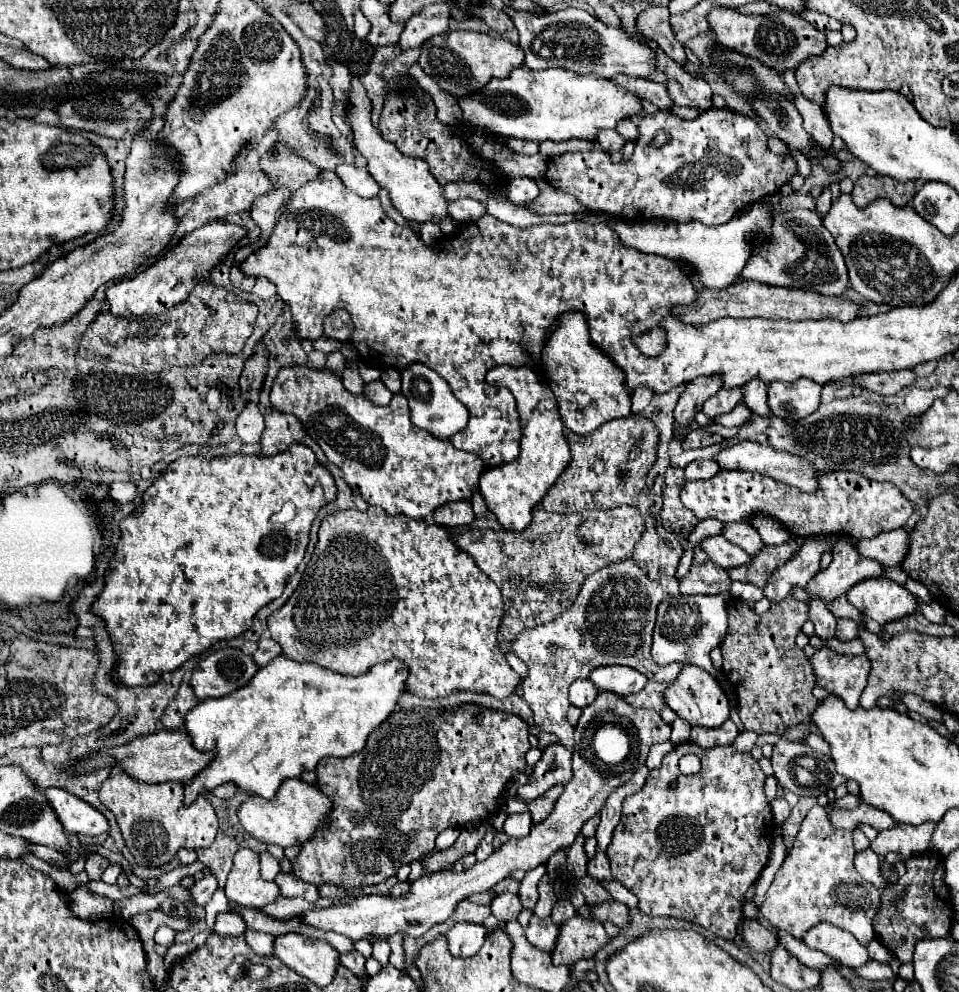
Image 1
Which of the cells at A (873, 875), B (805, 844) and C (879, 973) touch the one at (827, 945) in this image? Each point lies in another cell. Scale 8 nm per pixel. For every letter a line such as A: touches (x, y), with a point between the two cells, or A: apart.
A: apart
B: touches (838, 927)
C: touches (861, 965)

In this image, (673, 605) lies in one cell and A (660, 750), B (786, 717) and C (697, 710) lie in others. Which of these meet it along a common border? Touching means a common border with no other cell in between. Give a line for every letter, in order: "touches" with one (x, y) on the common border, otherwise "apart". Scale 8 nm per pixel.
A: apart
B: touches (727, 622)
C: touches (700, 667)

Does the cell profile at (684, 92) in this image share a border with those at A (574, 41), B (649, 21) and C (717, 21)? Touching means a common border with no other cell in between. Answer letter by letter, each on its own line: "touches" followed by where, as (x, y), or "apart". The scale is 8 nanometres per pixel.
A: touches (657, 58)
B: touches (667, 56)
C: apart

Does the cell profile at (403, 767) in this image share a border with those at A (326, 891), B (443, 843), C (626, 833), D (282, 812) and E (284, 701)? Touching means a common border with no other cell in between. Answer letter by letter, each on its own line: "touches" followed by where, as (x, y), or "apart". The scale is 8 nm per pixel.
A: touches (334, 885)
B: touches (444, 830)
C: apart
D: touches (329, 813)
E: touches (358, 750)

